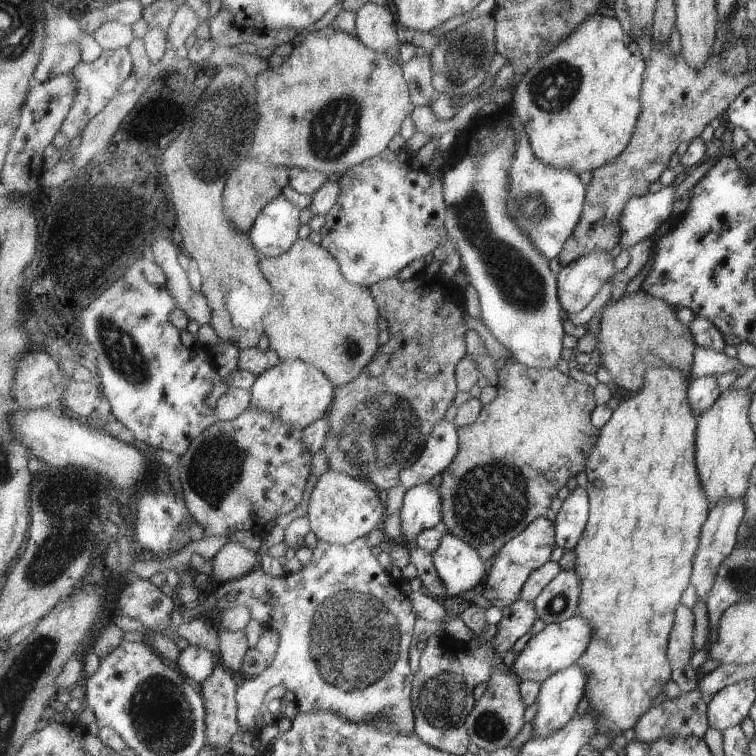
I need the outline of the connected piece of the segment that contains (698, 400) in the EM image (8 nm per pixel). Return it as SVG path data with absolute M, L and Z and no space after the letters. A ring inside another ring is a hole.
M717 375L693 378L689 386L689 404L697 416L697 420L713 408L713 404L721 398L722 388Z

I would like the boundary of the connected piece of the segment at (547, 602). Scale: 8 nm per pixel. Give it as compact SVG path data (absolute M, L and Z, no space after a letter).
M562 570L555 580L535 600L539 620L548 624L561 624L577 615L580 606L581 578L574 570Z

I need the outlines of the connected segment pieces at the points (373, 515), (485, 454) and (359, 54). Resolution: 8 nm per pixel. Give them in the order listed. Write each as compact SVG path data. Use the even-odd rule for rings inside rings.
M327 470L315 485L307 516L311 520L312 532L317 536L318 541L347 546L380 528L379 524L383 524L385 518L385 506L371 482L359 476L353 478L342 472Z
M515 356L506 359L498 377L496 398L483 405L477 422L459 428L460 453L441 475L440 484L443 498L442 528L471 544L484 561L499 554L507 542L519 536L537 518L549 514L557 492L567 486L573 476L587 469L589 457L601 436L599 428L595 428L591 422L595 390L589 384L575 381L557 367L529 368ZM533 484L537 494L531 494Z
M327 25L316 32L306 33L303 44L294 47L282 65L269 67L257 79L259 122L249 160L343 175L383 153L401 132L405 118L412 116L415 107L400 63L385 53L367 48L357 35L351 36Z

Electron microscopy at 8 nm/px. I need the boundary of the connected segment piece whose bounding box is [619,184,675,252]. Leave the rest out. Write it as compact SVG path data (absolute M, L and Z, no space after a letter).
M670 184L656 193L632 197L621 214L621 250L628 250L644 238L653 237L663 223L674 219L675 185Z

